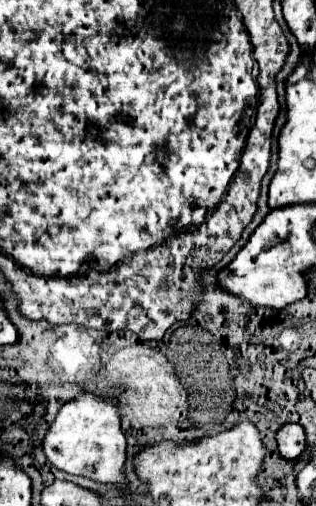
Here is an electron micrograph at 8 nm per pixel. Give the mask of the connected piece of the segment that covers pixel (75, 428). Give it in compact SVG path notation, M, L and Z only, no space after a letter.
M82 393L78 399L66 403L48 429L44 439L44 453L52 465L70 475L82 475L118 489L124 489L128 483L124 475L126 437L120 429L118 405L114 401L100 401L96 395L90 397L88 393Z

